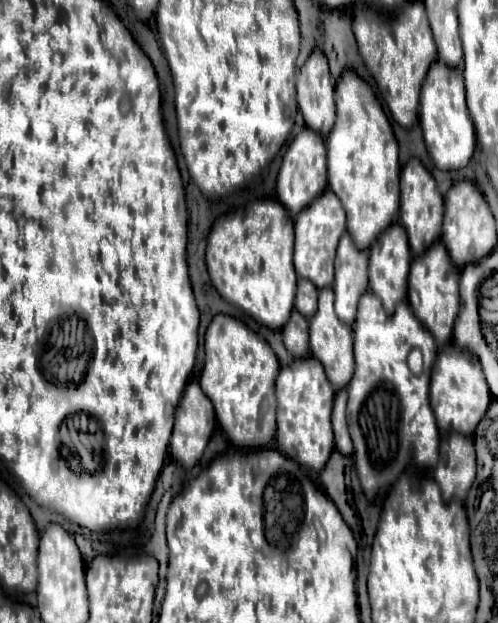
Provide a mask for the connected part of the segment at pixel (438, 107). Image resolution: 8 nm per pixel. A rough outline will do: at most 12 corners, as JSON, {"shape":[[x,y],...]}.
{"shape":[[435,62],[423,82],[421,128],[439,170],[475,150],[463,76]]}

